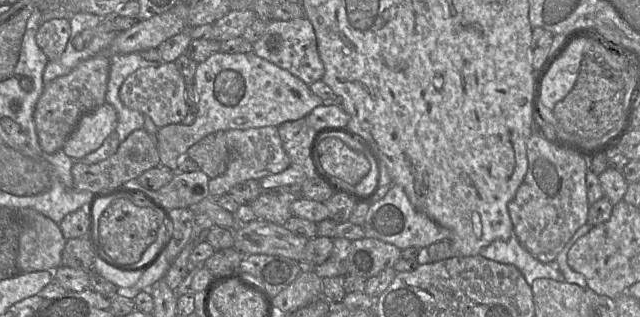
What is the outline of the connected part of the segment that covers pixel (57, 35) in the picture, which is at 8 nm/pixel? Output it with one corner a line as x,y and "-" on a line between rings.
51,19
42,23
36,33
36,43
49,61
58,60
65,51
71,26
69,19

